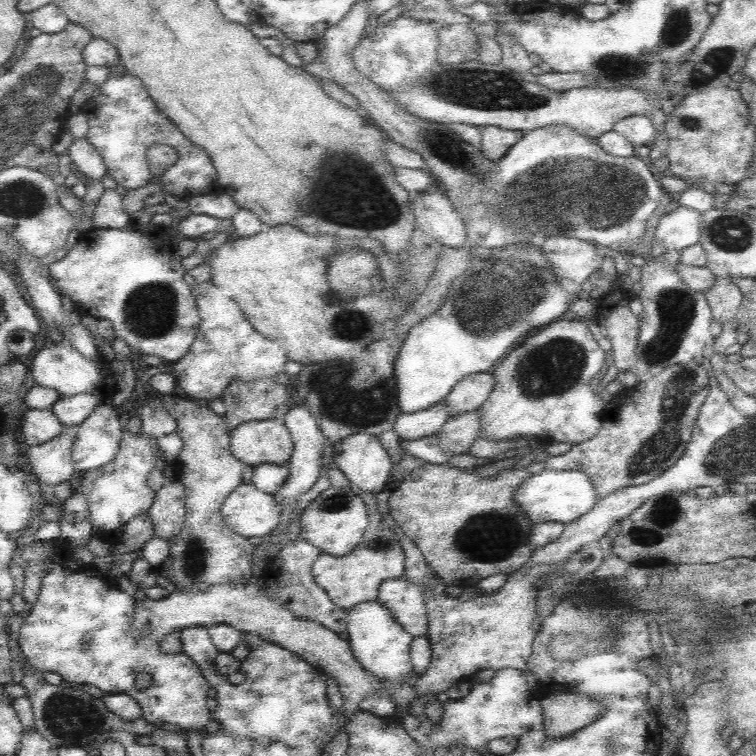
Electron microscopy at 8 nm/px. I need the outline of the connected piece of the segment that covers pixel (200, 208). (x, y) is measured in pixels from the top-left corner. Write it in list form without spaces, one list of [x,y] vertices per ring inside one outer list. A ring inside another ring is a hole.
[[[228,194],[194,195],[186,198],[187,211],[194,214],[207,214],[218,220],[228,220],[236,216],[241,208],[238,203]]]

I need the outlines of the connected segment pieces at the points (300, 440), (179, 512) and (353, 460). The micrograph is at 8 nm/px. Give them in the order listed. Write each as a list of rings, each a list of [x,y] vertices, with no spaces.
[[[307,406],[292,408],[288,414],[285,414],[284,421],[293,440],[293,452],[288,462],[288,478],[273,494],[273,497],[282,505],[292,504],[294,500],[298,501],[302,494],[310,490],[322,468],[322,452],[326,451],[323,448],[323,434]]]
[[[178,478],[164,481],[147,513],[154,524],[154,536],[170,540],[180,532],[185,520],[185,498],[184,485]]]
[[[365,432],[353,434],[338,441],[331,451],[330,458],[336,461],[355,490],[378,494],[387,486],[394,464],[377,436]]]

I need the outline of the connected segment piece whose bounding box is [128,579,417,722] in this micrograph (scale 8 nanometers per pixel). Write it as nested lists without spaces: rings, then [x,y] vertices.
[[[255,579],[238,584],[218,584],[204,590],[174,590],[162,600],[152,600],[147,596],[138,595],[136,616],[130,626],[130,635],[154,635],[165,637],[174,629],[184,629],[192,626],[212,626],[214,624],[232,625],[236,630],[247,636],[262,641],[272,642],[290,652],[299,654],[314,669],[324,672],[326,676],[334,675],[342,694],[342,715],[349,718],[359,709],[359,702],[370,693],[380,690],[396,701],[396,706],[406,708],[417,697],[415,685],[412,682],[384,682],[377,676],[366,672],[356,660],[349,645],[349,639],[342,639],[336,631],[324,628],[318,622],[300,618],[286,610],[279,602],[270,598],[264,590],[259,589]]]

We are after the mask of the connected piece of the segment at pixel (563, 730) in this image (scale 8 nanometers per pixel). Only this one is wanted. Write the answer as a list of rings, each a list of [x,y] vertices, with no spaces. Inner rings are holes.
[[[550,692],[542,701],[544,727],[549,736],[564,738],[596,722],[606,707],[600,699],[576,692]]]

